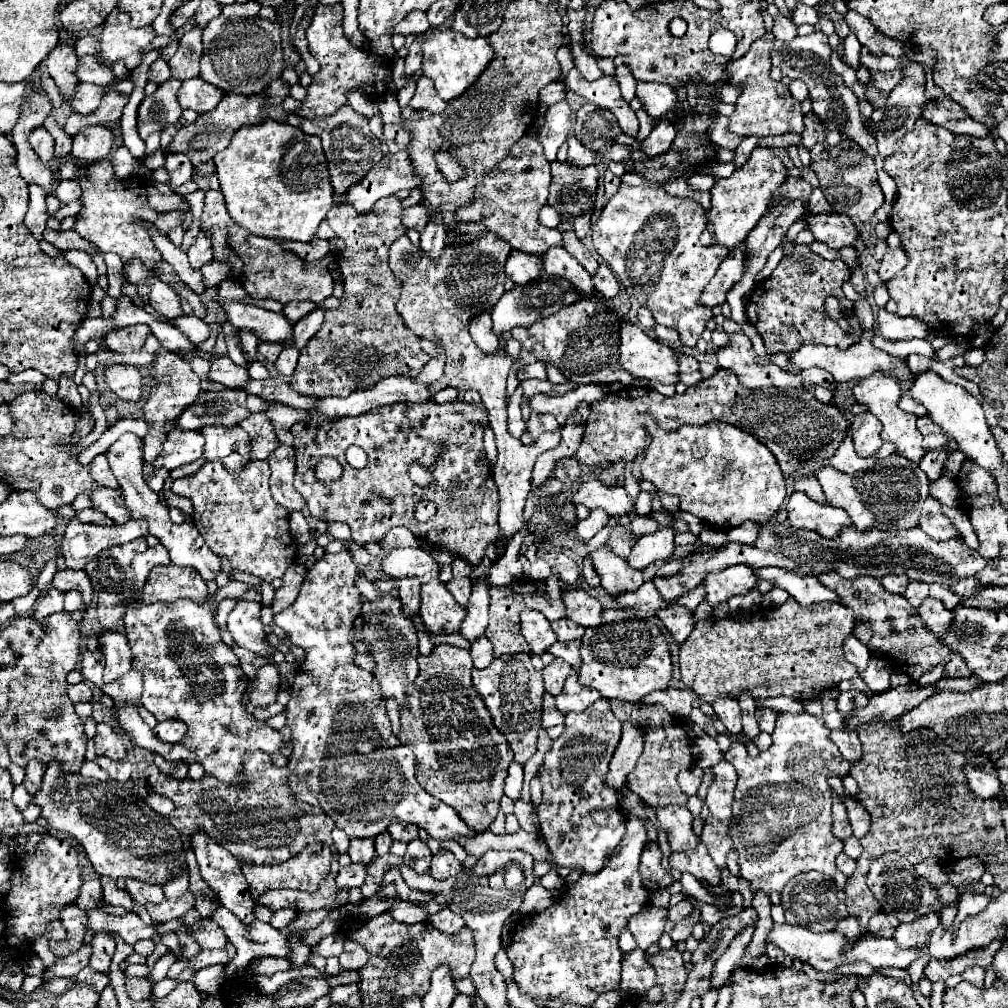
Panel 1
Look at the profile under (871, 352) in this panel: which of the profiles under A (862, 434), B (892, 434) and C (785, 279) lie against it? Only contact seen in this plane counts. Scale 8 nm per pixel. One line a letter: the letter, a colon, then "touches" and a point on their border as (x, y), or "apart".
A: apart
B: touches (882, 373)
C: touches (828, 346)

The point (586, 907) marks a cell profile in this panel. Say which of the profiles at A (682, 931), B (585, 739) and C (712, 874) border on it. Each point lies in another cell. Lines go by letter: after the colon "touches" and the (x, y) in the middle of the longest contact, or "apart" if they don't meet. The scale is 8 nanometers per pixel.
A: apart
B: touches (613, 853)
C: apart

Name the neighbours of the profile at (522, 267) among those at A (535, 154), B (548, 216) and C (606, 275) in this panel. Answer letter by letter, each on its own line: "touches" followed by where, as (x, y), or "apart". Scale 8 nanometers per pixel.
A: touches (526, 252)
B: apart
C: apart

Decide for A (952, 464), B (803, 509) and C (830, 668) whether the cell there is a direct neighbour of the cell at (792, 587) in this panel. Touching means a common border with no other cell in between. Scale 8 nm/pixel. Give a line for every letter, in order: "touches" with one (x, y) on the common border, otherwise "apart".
A: apart
B: apart
C: touches (813, 603)

